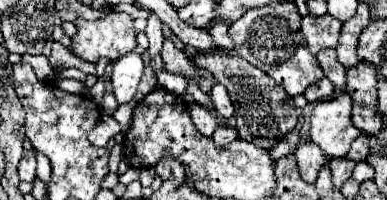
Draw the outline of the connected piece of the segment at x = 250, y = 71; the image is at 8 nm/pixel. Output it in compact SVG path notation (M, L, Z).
M216 48L212 52L198 52L198 58L194 58L194 62L198 68L204 68L206 72L210 72L216 78L216 82L228 88L228 94L236 110L234 112L236 128L242 140L248 140L268 150L268 148L274 148L276 142L280 142L286 136L286 132L296 128L298 112L292 102L292 96L280 90L280 86L276 86L276 82L272 82L272 78L268 78L268 74L264 74L260 68L240 58L240 54L224 52Z

